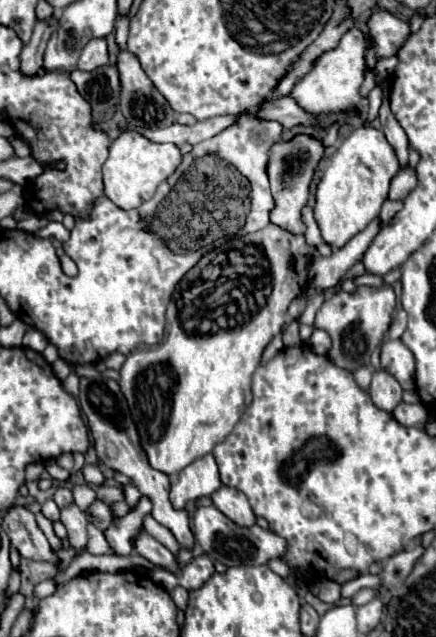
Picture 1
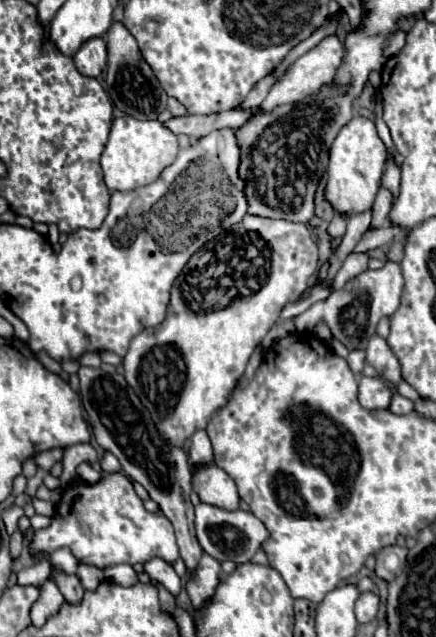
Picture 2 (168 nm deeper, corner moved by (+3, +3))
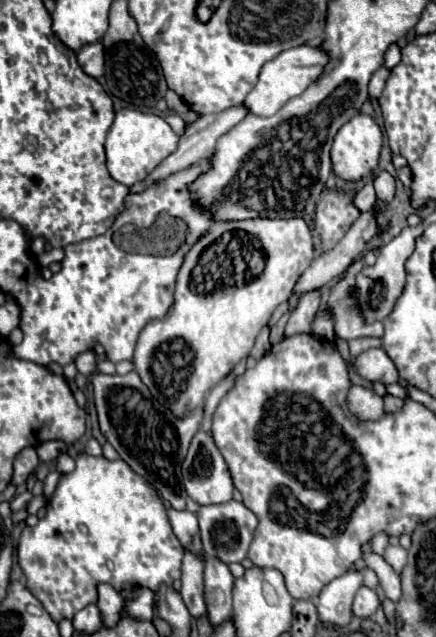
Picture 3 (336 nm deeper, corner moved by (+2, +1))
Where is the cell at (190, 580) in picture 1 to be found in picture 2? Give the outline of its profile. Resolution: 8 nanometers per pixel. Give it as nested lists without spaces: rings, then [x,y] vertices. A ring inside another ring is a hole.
[[[203,553],[195,575],[187,583],[187,593],[191,597],[195,611],[201,611],[205,601],[215,595],[215,589],[221,583],[219,575],[221,575],[221,563],[215,561],[211,555]]]

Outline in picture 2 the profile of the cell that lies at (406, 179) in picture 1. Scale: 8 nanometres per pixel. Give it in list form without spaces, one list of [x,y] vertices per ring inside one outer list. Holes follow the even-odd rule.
[[[381,187],[379,193],[377,193],[377,197],[375,197],[375,203],[371,207],[371,229],[387,225],[387,215],[391,211],[391,205],[393,205],[391,193]]]

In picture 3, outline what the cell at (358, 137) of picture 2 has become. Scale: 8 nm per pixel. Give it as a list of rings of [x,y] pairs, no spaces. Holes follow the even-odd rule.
[[[358,113],[346,125],[342,125],[340,131],[334,137],[332,169],[334,169],[336,177],[340,177],[342,181],[360,181],[360,179],[374,173],[374,169],[380,161],[380,151],[382,151],[382,131],[380,131],[380,127],[374,123],[374,119],[370,115]]]

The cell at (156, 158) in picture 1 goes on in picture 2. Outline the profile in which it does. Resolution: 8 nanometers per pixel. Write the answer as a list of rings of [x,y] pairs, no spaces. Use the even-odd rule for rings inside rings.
[[[131,115],[117,117],[113,119],[109,141],[101,155],[105,183],[111,191],[133,191],[135,187],[153,183],[175,161],[177,151],[177,137],[161,121],[139,121]]]

